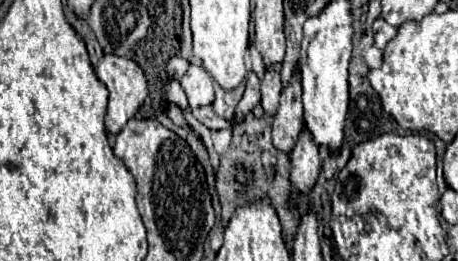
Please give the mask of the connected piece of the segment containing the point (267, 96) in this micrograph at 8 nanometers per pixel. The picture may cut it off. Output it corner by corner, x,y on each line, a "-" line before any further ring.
275,67
271,71
265,71
265,77
261,81
261,107
265,109
267,115
277,113
279,95
281,95
281,79
279,79
279,67

